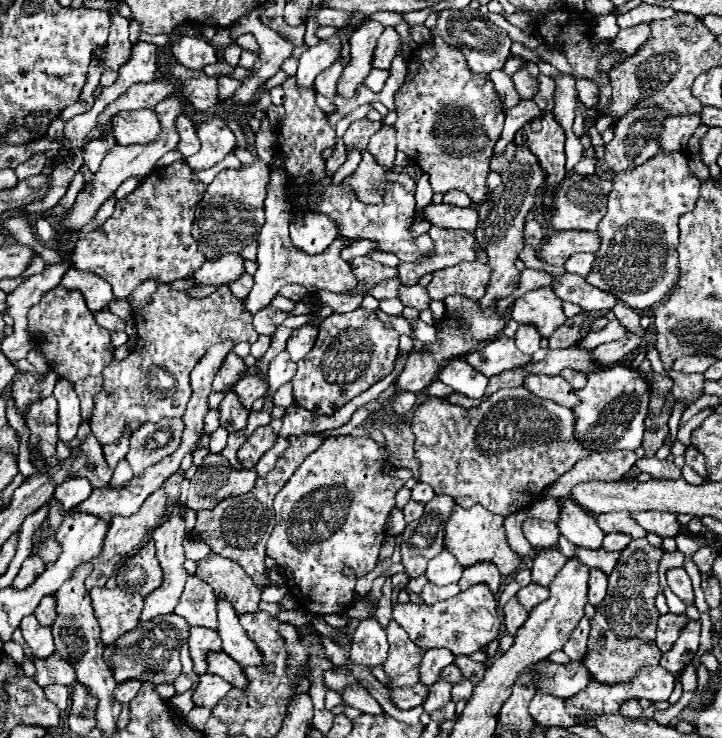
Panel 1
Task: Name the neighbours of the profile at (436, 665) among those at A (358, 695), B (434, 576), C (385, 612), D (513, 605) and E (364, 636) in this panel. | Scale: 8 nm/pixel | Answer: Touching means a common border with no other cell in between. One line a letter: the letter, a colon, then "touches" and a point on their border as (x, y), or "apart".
A: apart
B: apart
C: apart
D: apart
E: apart

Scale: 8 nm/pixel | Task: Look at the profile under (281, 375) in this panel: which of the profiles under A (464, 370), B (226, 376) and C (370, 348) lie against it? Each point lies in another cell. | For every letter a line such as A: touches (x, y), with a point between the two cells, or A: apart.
A: apart
B: apart
C: touches (295, 371)

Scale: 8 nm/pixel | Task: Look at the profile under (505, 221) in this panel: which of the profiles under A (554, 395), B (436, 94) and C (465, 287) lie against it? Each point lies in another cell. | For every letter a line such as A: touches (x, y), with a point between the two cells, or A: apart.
A: apart
B: touches (483, 199)
C: touches (488, 280)

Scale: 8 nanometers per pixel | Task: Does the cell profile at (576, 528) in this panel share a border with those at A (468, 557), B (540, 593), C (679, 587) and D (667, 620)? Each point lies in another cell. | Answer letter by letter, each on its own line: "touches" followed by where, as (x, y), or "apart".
A: apart
B: apart
C: apart
D: apart

